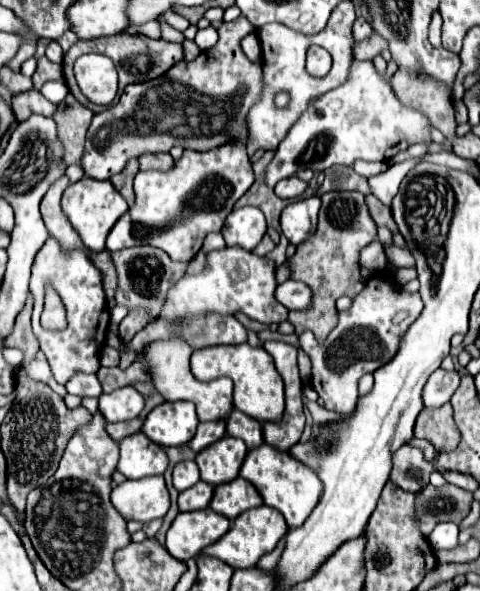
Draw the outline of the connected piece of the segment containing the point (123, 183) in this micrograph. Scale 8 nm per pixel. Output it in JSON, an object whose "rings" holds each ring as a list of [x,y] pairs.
{"rings":[[[131,160],[127,166],[125,166],[125,170],[123,172],[119,172],[119,174],[115,174],[113,178],[111,178],[111,182],[113,182],[113,186],[117,188],[117,192],[127,200],[127,204],[129,206],[133,206],[135,204],[135,194],[133,194],[133,178],[135,178],[135,174],[139,172],[139,162],[137,160]]]}

